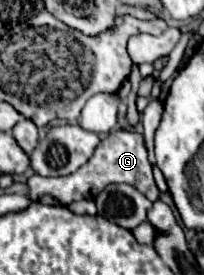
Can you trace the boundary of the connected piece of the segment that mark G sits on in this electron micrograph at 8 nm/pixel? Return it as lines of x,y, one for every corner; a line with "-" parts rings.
118,130
118,132
110,132
96,148
94,156
76,172
72,172
70,176
60,176
60,178
44,178
34,174
28,180
28,196
32,200
38,200
44,194
54,196
60,204
70,204
76,200
92,200
102,188
106,188
108,184
130,184
134,188
138,188
150,202
158,200
158,186
154,184
152,178
152,166
148,160
148,150
144,146
144,138
140,134
136,134
134,130

